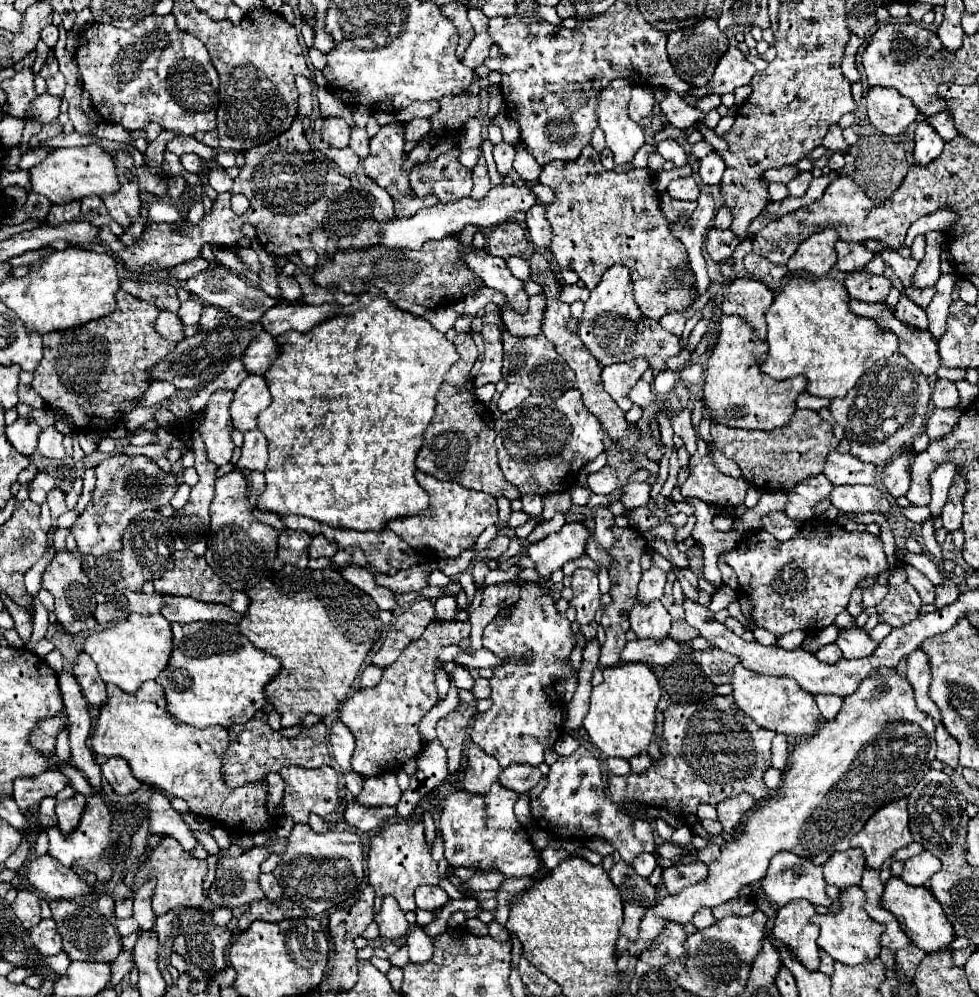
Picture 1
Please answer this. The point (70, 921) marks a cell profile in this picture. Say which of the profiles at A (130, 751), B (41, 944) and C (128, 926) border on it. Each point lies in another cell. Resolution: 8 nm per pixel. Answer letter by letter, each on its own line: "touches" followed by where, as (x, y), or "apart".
A: apart
B: touches (58, 932)
C: touches (116, 928)

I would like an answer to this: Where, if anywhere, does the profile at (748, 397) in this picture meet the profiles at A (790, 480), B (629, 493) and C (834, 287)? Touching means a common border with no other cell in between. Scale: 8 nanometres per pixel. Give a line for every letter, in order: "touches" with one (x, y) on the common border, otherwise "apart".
A: touches (754, 429)
B: apart
C: touches (775, 378)

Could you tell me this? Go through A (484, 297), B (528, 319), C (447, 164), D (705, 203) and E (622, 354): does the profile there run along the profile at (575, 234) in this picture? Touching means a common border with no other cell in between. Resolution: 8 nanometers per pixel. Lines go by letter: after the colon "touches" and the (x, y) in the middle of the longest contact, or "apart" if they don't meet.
A: apart
B: apart
C: apart
D: touches (684, 248)
E: touches (632, 289)

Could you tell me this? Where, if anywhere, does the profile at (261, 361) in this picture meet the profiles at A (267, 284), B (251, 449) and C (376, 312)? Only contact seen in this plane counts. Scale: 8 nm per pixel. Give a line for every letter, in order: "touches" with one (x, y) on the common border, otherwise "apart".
A: apart
B: apart
C: touches (278, 355)

